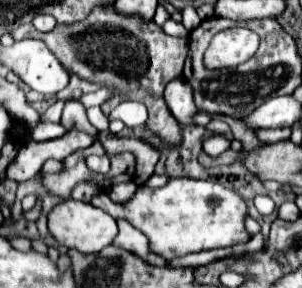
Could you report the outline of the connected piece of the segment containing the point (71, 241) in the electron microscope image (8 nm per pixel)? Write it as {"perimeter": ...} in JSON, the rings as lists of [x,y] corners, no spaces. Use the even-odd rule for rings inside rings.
{"perimeter":[[[67,199],[67,201],[61,201],[49,213],[49,231],[61,245],[69,249],[75,247],[81,253],[99,253],[103,247],[111,245],[113,239],[117,237],[117,223],[109,213],[93,207],[91,203]]]}

